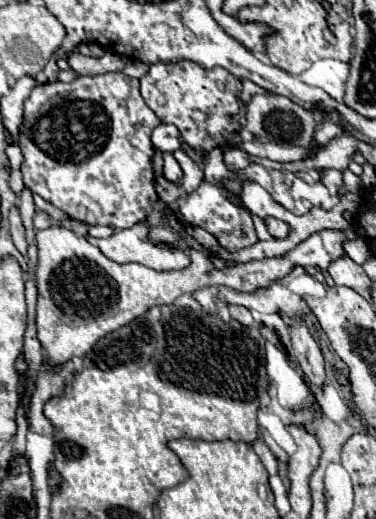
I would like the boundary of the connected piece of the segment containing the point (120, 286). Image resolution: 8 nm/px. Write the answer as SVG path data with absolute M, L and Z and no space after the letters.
M65 227L37 231L37 337L41 341L43 355L51 365L63 365L75 353L77 357L83 357L101 337L121 329L137 317L143 317L153 305L171 305L179 295L193 293L201 287L227 285L231 289L253 293L283 279L297 265L327 269L335 259L345 255L343 243L355 237L355 227L343 231L323 229L307 237L293 251L285 253L285 257L239 263L231 269L223 269L223 273L215 273L215 269L207 265L207 257L203 257L203 253L188 249L191 262L187 269L159 273L139 263L115 265L99 247L91 245L85 237L77 237Z

